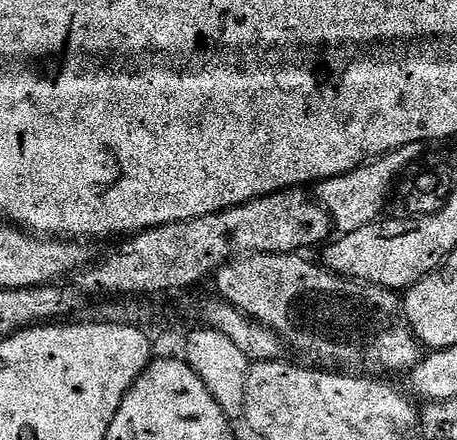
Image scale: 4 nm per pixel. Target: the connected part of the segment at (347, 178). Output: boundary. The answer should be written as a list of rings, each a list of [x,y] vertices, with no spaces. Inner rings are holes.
[[[425,144],[406,145],[397,151],[379,156],[367,163],[361,163],[352,171],[335,175],[329,179],[321,179],[314,187],[314,198],[323,207],[332,226],[340,235],[354,233],[354,229],[362,229],[367,223],[375,223],[385,214],[384,202],[388,199],[388,190],[396,179],[396,174],[403,167],[408,167],[420,154],[426,151]]]

